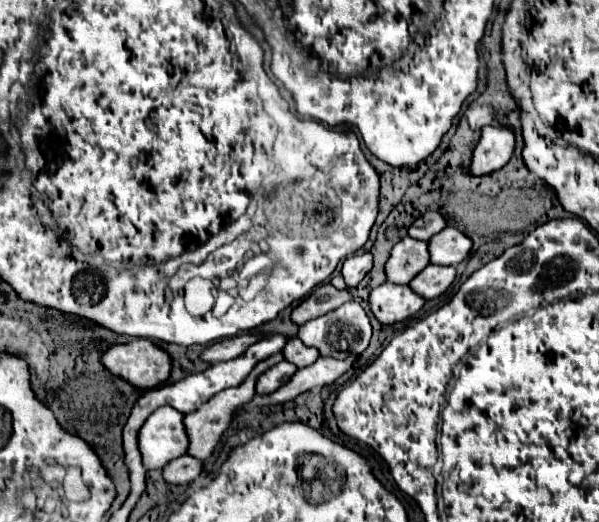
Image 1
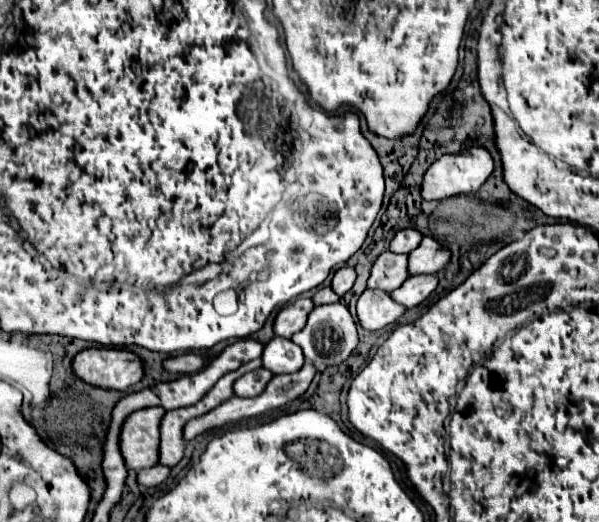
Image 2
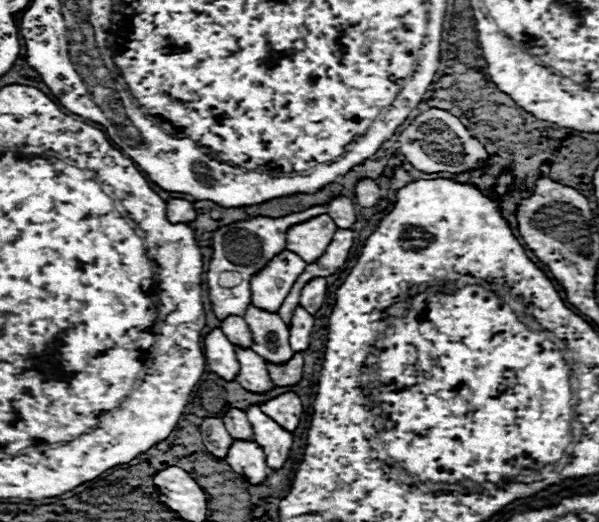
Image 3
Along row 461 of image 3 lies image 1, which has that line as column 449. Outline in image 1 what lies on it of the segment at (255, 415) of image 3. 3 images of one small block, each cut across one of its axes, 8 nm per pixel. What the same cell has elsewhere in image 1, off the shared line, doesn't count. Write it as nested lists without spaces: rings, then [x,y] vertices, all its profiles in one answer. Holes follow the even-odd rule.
[[[430,264],[410,282],[410,286],[414,286],[414,290],[420,296],[430,300],[430,298],[436,298],[442,292],[446,292],[446,288],[454,282],[454,278],[456,278],[456,268],[454,266]]]

